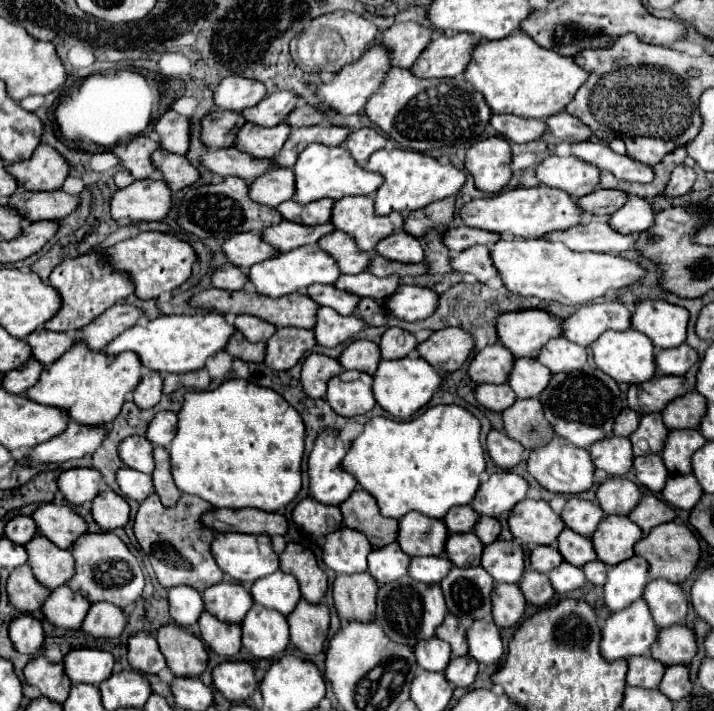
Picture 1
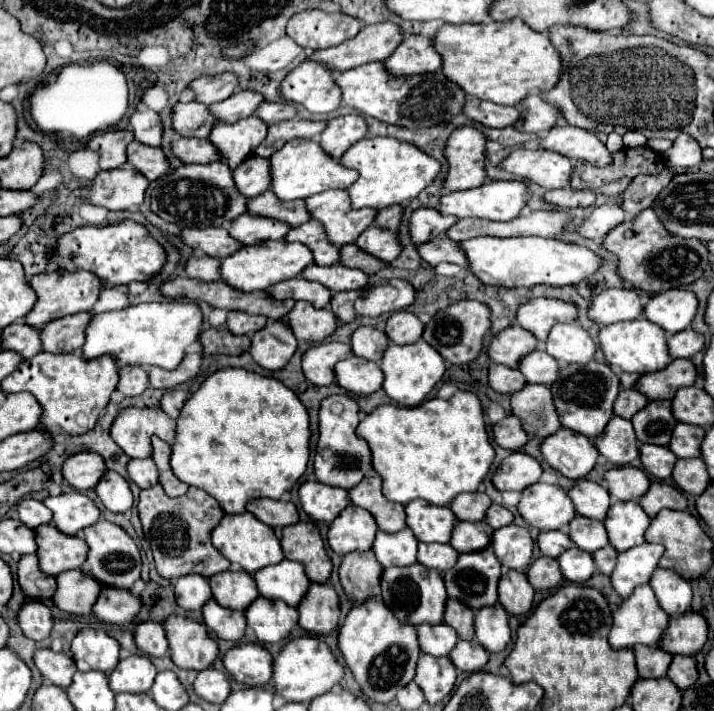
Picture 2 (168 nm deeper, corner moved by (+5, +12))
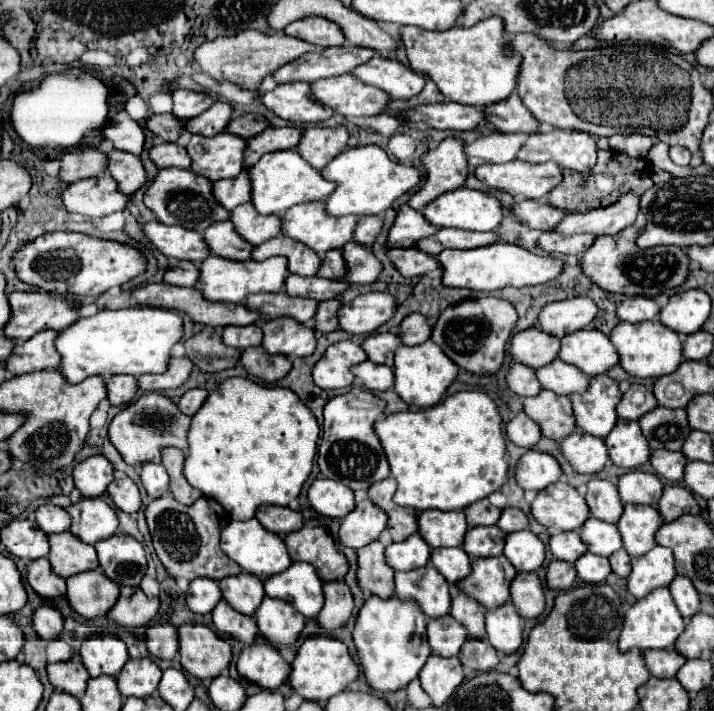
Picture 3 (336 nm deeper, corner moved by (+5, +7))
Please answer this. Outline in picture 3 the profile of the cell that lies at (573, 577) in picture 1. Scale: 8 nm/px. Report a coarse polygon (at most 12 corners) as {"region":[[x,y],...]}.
{"region":[[585,553],[575,561],[579,579],[601,583],[611,573],[609,559]]}

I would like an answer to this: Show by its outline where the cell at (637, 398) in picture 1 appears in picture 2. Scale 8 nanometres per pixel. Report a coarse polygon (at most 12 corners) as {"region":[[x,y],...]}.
{"region":[[691,360],[639,376],[635,390],[649,400],[671,400],[691,386]]}

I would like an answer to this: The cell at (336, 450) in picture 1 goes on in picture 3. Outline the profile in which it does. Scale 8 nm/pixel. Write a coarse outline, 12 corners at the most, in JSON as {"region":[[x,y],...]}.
{"region":[[351,389],[325,405],[317,463],[353,491],[391,475],[375,435],[387,403]]}

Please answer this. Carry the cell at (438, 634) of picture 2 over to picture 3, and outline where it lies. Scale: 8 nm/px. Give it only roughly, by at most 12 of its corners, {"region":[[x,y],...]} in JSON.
{"region":[[451,615],[429,619],[427,639],[435,655],[455,657],[467,629]]}

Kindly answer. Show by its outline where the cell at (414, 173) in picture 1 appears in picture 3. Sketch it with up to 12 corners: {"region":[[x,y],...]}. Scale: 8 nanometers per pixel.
{"region":[[377,145],[347,147],[321,175],[325,209],[381,215],[421,173]]}

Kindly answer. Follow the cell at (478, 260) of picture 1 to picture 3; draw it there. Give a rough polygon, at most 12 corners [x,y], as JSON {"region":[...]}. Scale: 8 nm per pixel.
{"region":[[415,247],[389,249],[387,257],[403,277],[439,269],[435,257]]}

